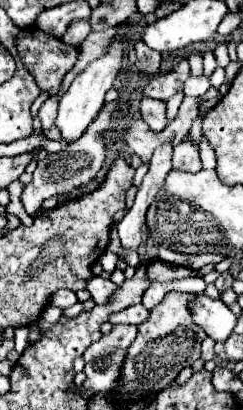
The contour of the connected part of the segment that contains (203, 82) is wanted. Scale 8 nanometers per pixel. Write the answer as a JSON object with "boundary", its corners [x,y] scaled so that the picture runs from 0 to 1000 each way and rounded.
{"boundary":[[[786,188],[761,198],[761,232],[844,232],[860,217],[860,188]]]}

